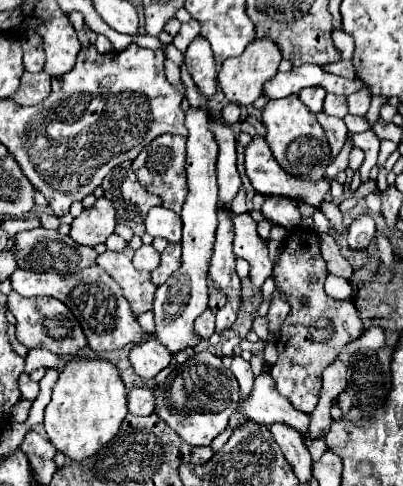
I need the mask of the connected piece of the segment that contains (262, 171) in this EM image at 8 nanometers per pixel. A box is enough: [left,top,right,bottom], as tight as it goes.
[244,135,330,207]

